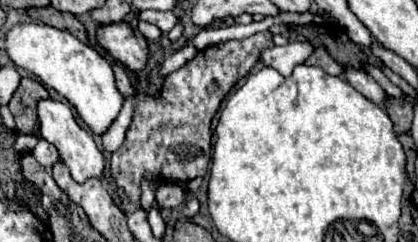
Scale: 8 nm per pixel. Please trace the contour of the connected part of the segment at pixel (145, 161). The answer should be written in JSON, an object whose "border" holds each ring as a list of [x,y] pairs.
{"border":[[[271,31],[255,33],[243,41],[225,41],[215,47],[207,47],[205,51],[199,51],[181,69],[165,77],[159,99],[145,97],[145,101],[139,103],[139,107],[133,113],[133,121],[127,131],[125,143],[111,155],[111,173],[117,185],[129,195],[131,201],[139,201],[139,183],[147,175],[153,175],[157,181],[191,181],[207,173],[211,161],[211,119],[217,113],[229,89],[257,65],[261,53],[269,47],[273,47]]]}

